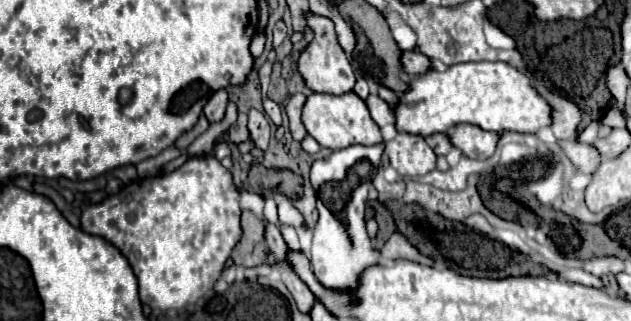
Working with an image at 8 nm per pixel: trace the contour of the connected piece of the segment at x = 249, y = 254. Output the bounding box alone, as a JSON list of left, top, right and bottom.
[232,211,268,267]

